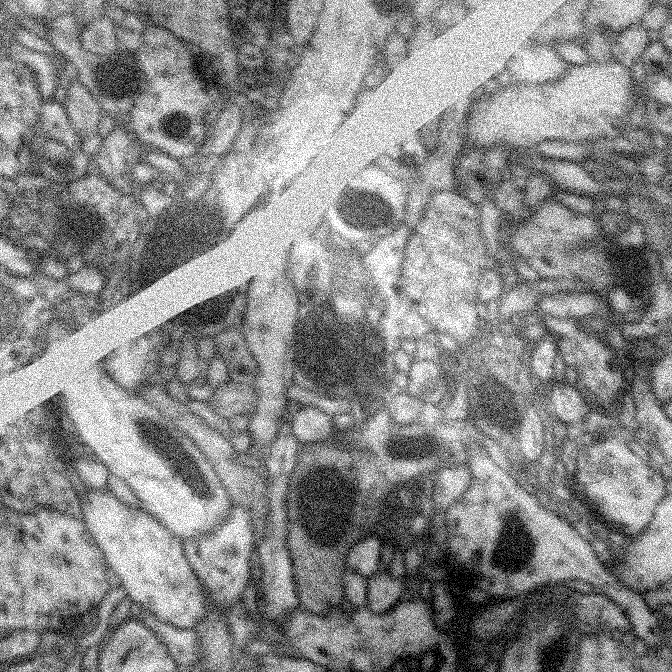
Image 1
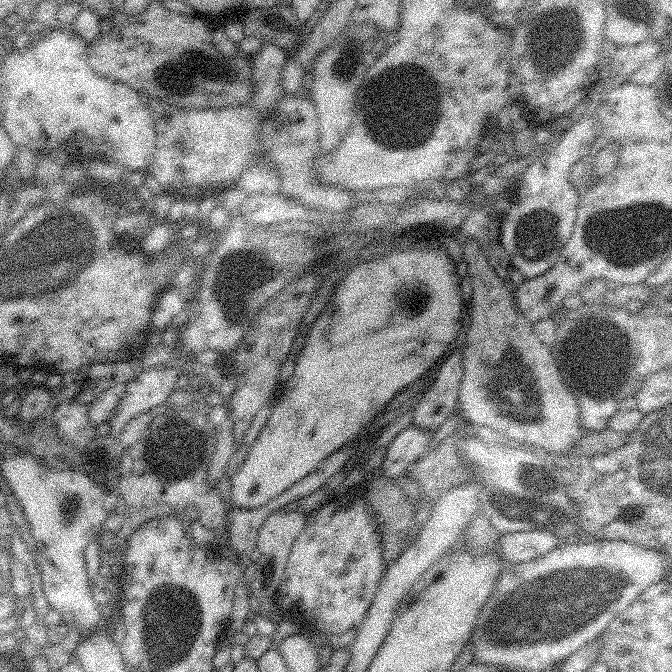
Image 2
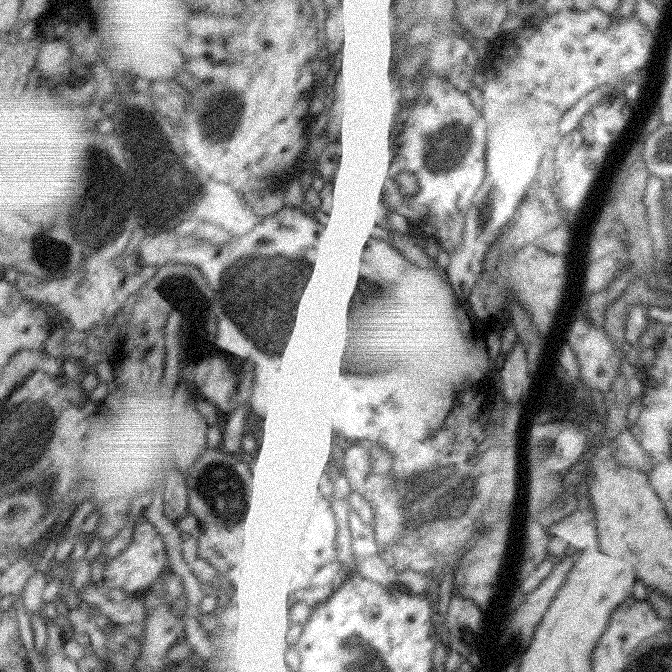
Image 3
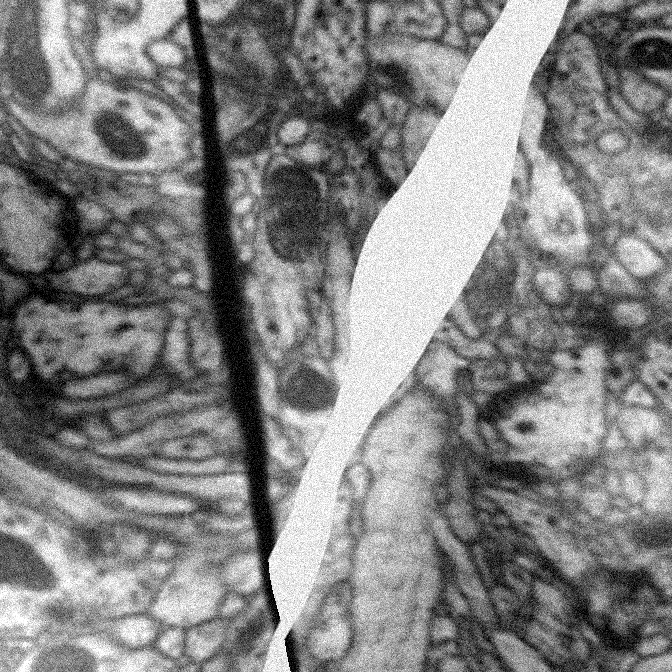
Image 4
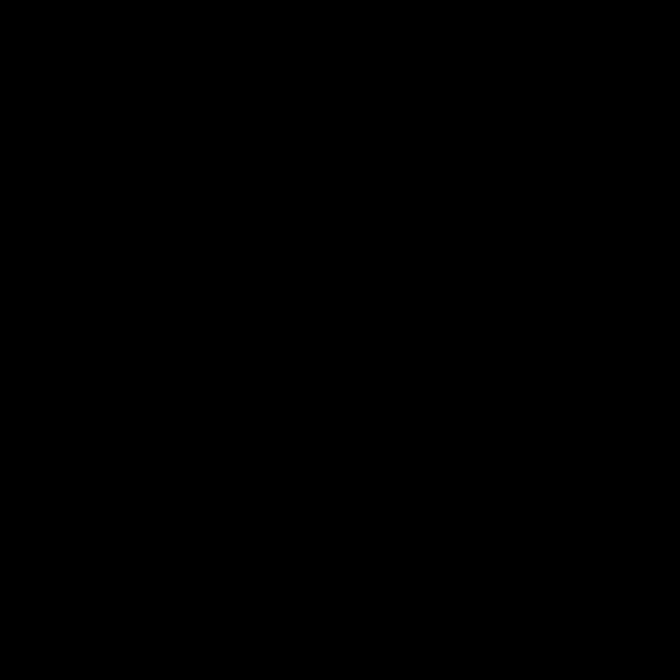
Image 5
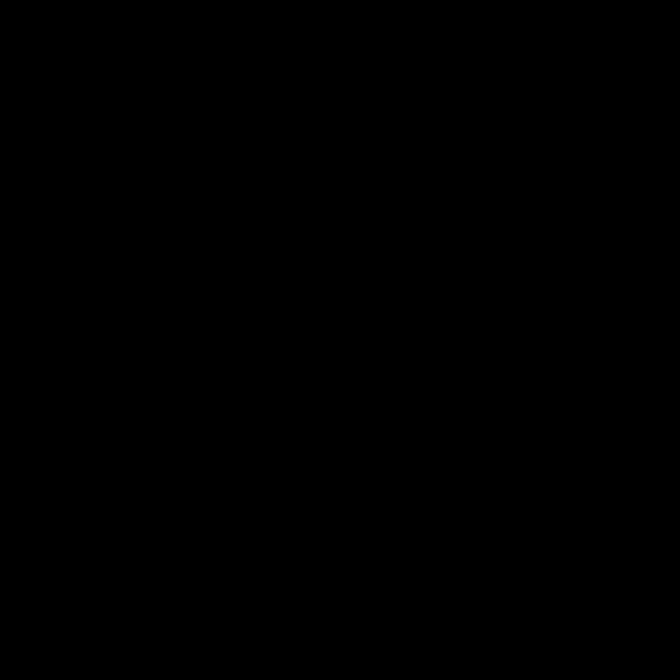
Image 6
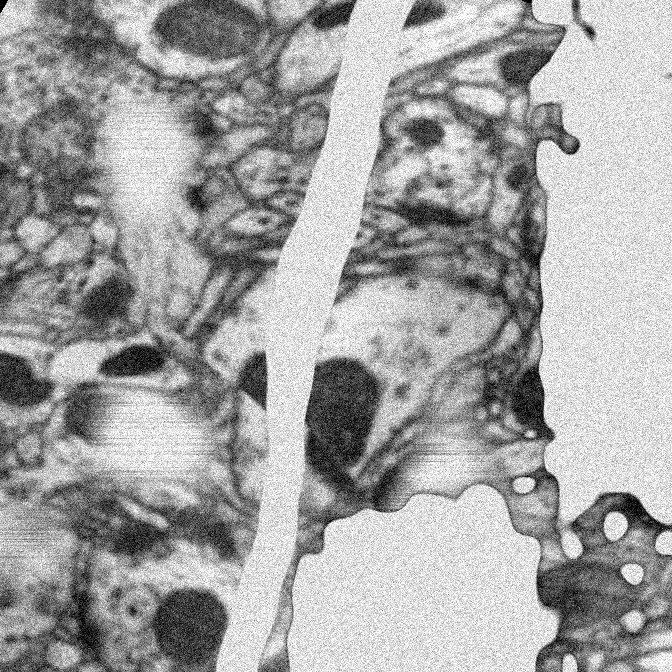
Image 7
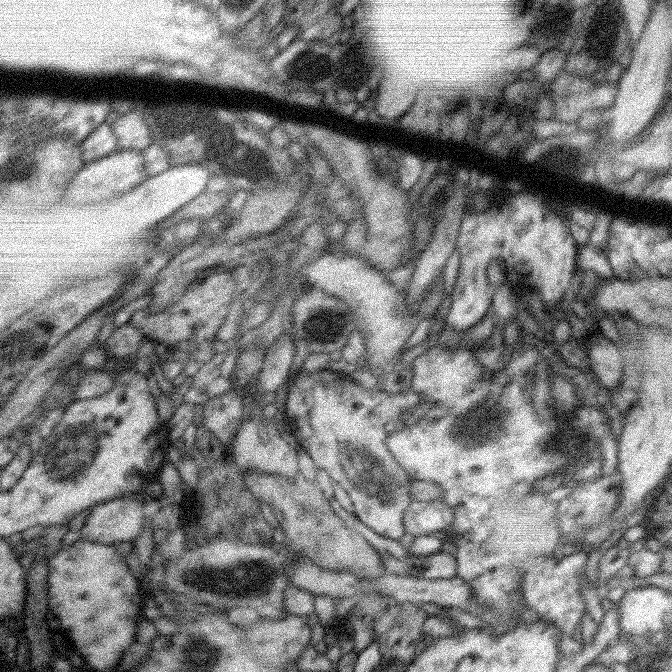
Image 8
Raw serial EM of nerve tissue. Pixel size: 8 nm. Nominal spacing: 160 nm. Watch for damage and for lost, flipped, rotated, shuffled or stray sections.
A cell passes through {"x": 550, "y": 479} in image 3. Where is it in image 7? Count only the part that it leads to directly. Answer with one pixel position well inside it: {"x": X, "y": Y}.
{"x": 308, "y": 124}

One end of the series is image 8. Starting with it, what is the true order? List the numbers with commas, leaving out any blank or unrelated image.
8, 4, 1, 2, 7, 3

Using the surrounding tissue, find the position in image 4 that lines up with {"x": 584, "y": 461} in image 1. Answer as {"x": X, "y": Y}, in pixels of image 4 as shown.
{"x": 71, "y": 240}

